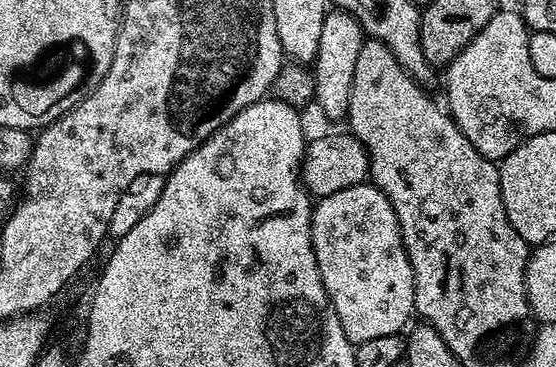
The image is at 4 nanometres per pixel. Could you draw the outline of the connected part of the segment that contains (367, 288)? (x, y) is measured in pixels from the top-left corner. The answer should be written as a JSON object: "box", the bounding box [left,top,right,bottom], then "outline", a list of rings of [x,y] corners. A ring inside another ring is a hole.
{"box":[311,181,415,344],"outline":[[[364,181],[357,186],[343,188],[343,192],[331,192],[331,196],[323,196],[316,199],[313,215],[311,216],[311,244],[315,248],[315,264],[319,264],[319,276],[323,280],[323,288],[335,308],[335,316],[339,316],[339,324],[343,324],[343,332],[347,332],[347,340],[349,342],[360,344],[367,340],[375,340],[379,336],[401,334],[410,325],[409,317],[412,319],[415,314],[413,308],[415,304],[415,276],[411,268],[411,260],[407,260],[407,252],[403,248],[403,240],[399,232],[399,220],[395,216],[395,208],[391,208],[391,200],[387,200],[387,196],[380,188],[370,184],[368,181]]]}

